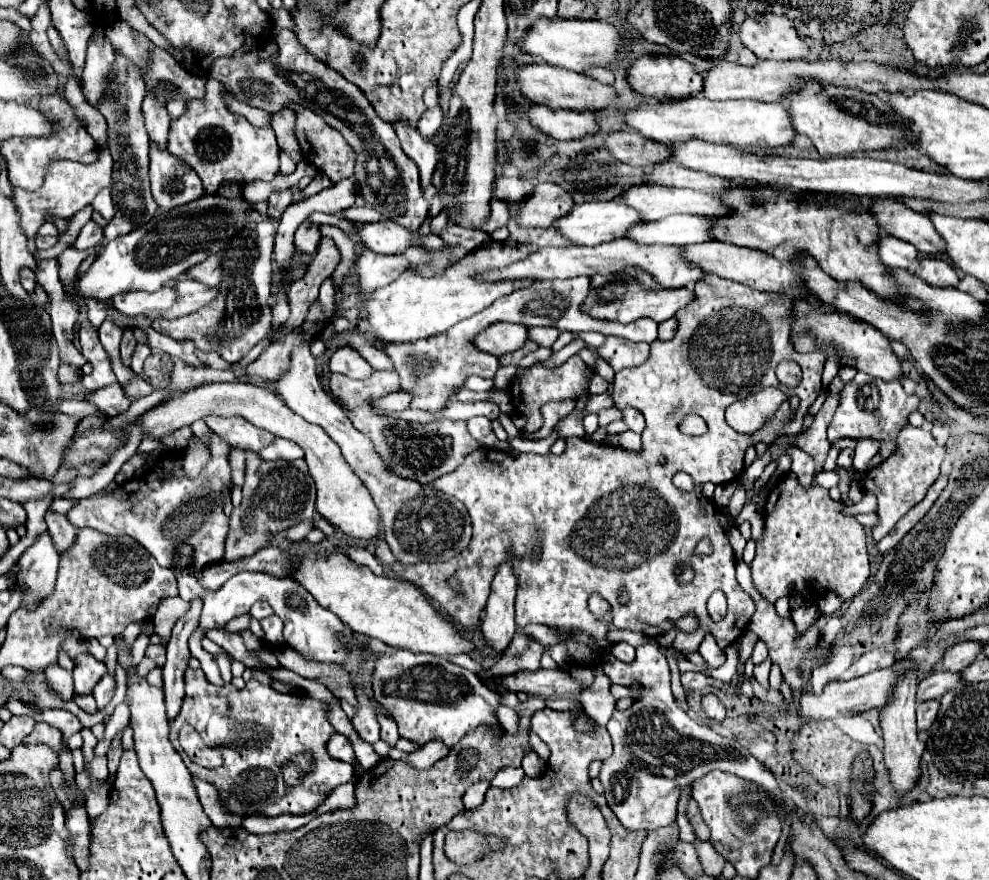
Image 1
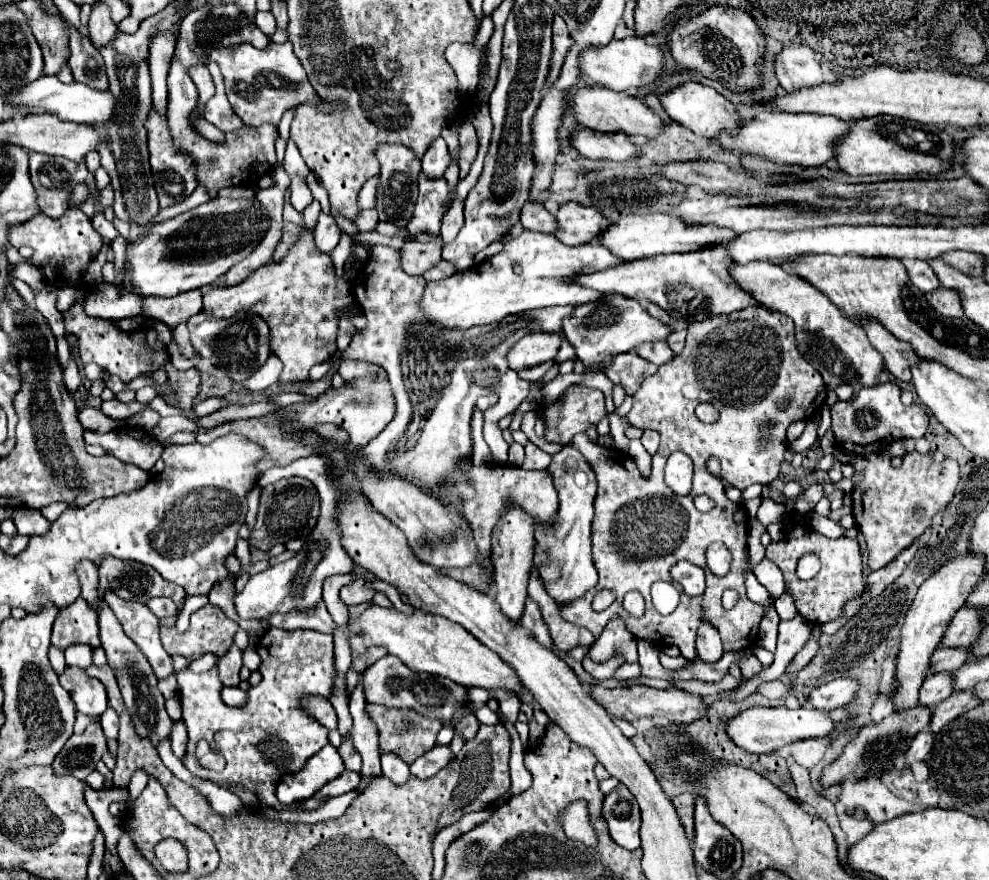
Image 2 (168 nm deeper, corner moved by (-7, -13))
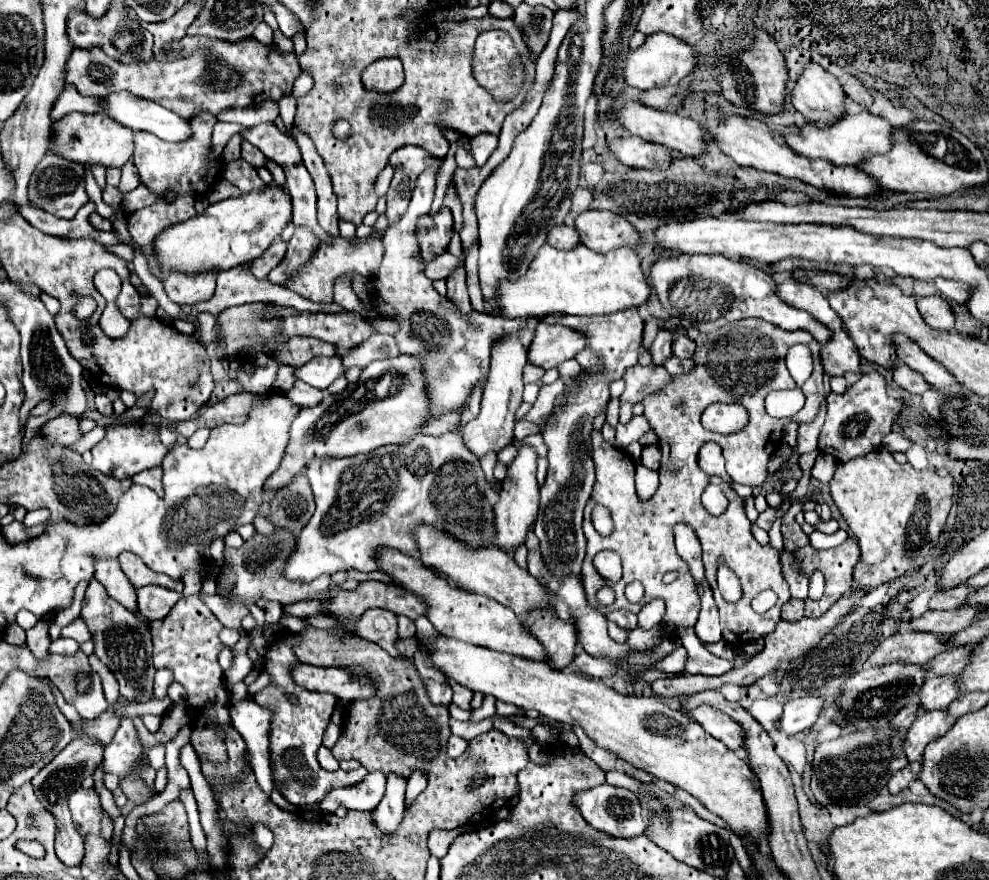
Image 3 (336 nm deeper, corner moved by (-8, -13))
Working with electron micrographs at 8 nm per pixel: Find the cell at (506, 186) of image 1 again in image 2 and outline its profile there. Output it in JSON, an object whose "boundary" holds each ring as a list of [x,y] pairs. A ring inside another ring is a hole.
{"boundary":[[[525,204],[521,210],[521,224],[527,230],[543,232],[543,234],[555,234],[559,230],[559,224],[553,214],[549,214],[543,204]]]}

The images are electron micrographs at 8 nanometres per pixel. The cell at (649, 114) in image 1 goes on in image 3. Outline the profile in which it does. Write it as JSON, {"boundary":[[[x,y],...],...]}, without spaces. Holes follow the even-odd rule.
{"boundary":[[[862,110],[858,114],[842,116],[842,120],[838,120],[838,124],[818,126],[818,124],[804,122],[804,126],[800,126],[798,132],[782,134],[782,136],[784,136],[786,144],[800,156],[806,156],[810,160],[822,158],[836,166],[846,166],[846,164],[860,164],[860,160],[864,160],[868,156],[888,152],[892,146],[890,134],[892,134],[892,126],[888,120]]]}

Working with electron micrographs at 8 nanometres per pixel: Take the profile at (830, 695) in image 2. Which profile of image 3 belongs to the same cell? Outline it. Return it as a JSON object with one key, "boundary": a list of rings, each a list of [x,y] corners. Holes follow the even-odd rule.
{"boundary":[[[802,696],[796,700],[788,700],[784,706],[784,714],[780,718],[780,730],[784,730],[786,734],[798,734],[802,730],[808,730],[814,726],[822,710],[824,698]]]}

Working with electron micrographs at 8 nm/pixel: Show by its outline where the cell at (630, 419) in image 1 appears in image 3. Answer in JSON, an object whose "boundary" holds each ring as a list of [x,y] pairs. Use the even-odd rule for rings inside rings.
{"boundary":[[[650,444],[650,446],[642,448],[642,464],[652,468],[652,470],[658,470],[658,466],[660,466],[660,450],[658,450],[656,444]]]}

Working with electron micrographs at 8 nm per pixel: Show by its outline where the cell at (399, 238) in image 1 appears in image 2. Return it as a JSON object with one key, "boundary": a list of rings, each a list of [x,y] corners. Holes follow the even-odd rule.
{"boundary":[[[409,240],[401,250],[405,272],[413,276],[421,276],[441,260],[441,250],[443,250],[443,244],[439,242]]]}

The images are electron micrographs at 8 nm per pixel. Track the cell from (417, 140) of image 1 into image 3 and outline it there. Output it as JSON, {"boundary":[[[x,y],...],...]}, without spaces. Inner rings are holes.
{"boundary":[[[442,206],[438,214],[430,216],[420,216],[418,218],[418,228],[416,228],[416,238],[420,244],[420,256],[424,260],[430,260],[432,256],[440,254],[446,250],[452,234],[452,212],[450,208]]]}

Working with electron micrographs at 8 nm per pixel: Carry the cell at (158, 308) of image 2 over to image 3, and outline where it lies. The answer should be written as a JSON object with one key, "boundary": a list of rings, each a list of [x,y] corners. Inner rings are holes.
{"boundary":[[[172,272],[164,280],[164,290],[172,302],[178,306],[194,306],[198,302],[206,302],[212,298],[216,288],[216,274],[206,272],[198,276],[186,276]]]}

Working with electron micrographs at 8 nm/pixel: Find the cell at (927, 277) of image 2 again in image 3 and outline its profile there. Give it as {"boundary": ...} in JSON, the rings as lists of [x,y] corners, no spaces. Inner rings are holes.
{"boundary":[[[938,278],[938,280],[932,280],[934,286],[950,300],[958,302],[958,304],[964,304],[970,296],[970,286],[968,284],[962,284],[962,282],[954,282],[954,280],[946,280],[946,278]]]}

